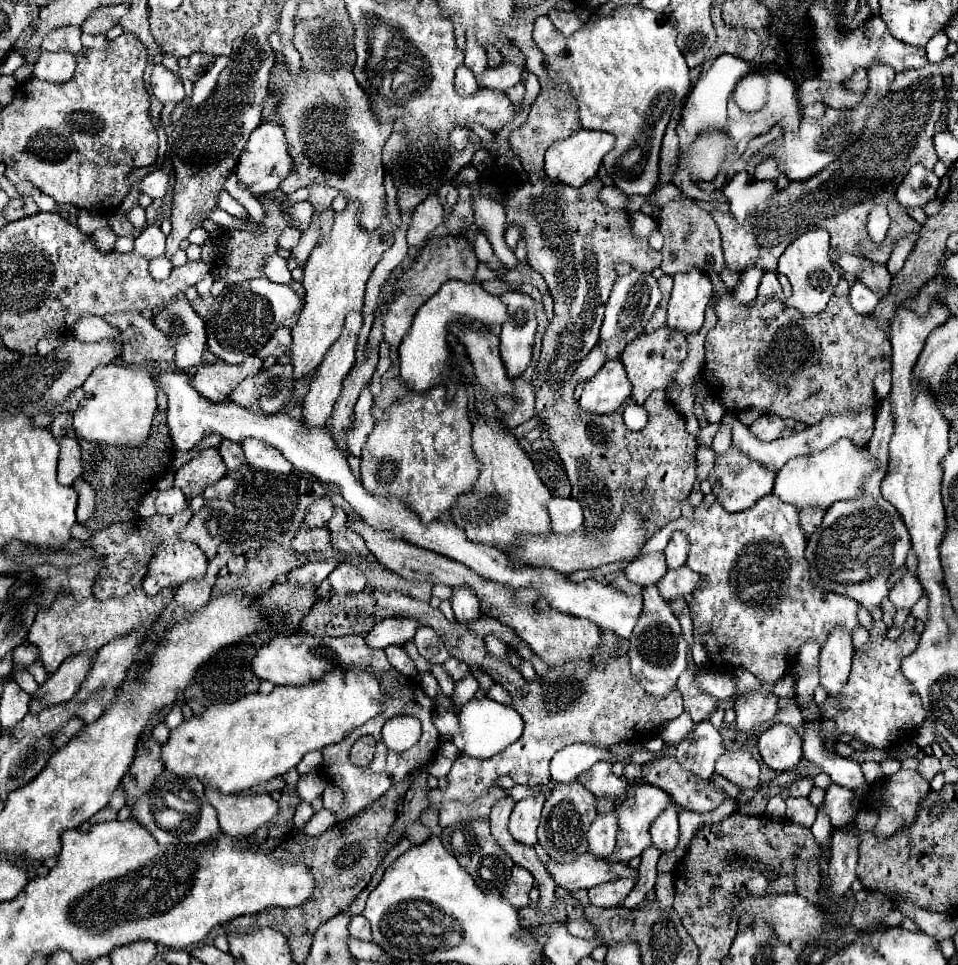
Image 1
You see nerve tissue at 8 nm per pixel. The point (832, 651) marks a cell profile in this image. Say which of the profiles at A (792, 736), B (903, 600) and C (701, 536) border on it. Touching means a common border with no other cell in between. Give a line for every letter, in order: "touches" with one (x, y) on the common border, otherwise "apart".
A: apart
B: apart
C: touches (833, 630)

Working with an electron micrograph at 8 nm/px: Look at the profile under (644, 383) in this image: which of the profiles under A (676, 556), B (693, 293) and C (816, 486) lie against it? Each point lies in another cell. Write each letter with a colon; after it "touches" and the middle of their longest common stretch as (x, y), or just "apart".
A: apart
B: touches (672, 328)
C: apart

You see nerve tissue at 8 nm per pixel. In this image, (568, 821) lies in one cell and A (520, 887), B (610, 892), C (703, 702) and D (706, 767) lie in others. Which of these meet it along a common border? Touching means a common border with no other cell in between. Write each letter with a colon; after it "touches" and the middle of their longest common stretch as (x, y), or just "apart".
A: apart
B: apart
C: apart
D: apart

